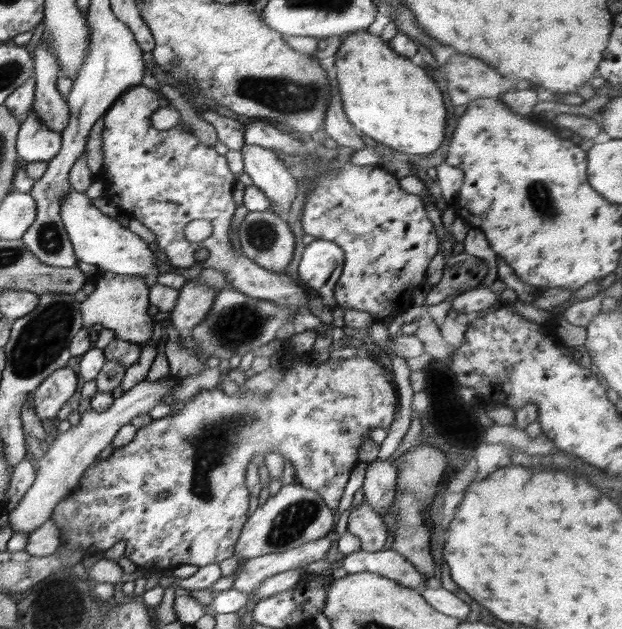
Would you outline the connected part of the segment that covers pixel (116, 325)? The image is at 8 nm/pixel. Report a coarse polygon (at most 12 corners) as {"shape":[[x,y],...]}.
{"shape":[[100,269],[82,329],[143,346],[154,320],[141,277]]}

